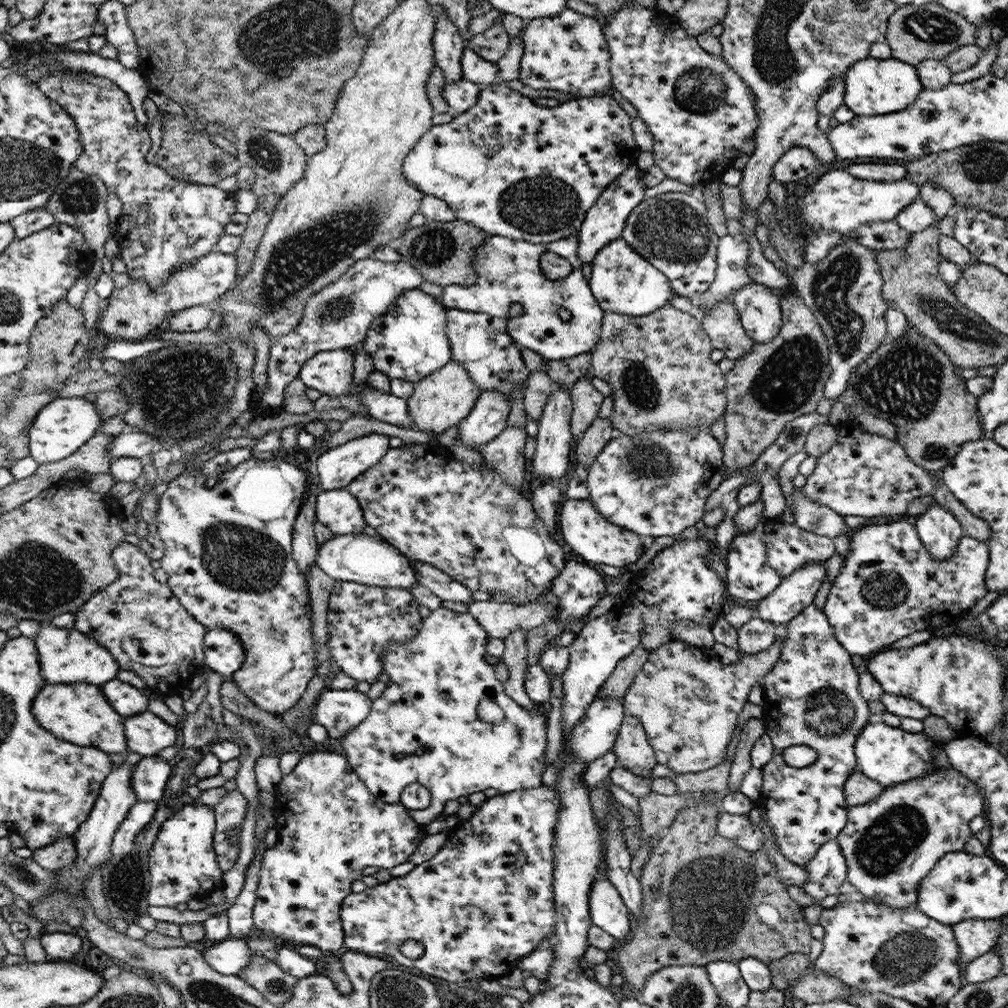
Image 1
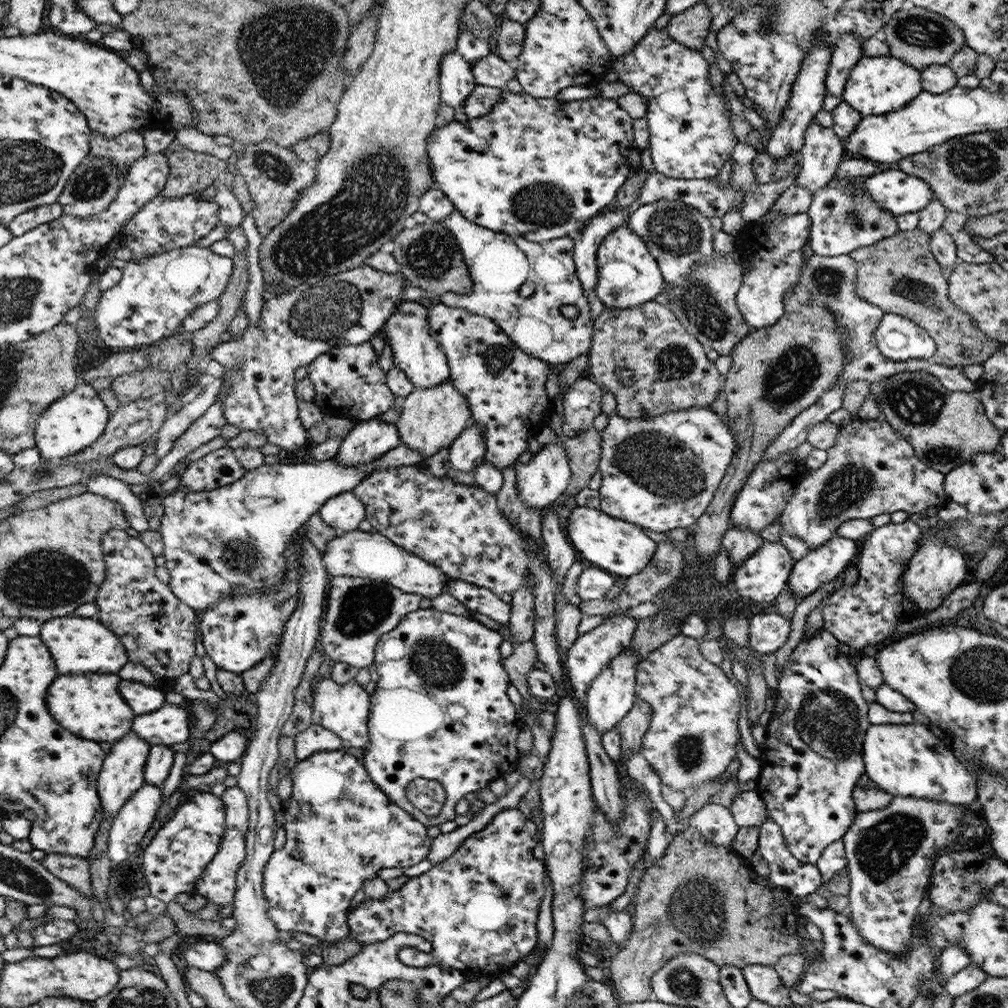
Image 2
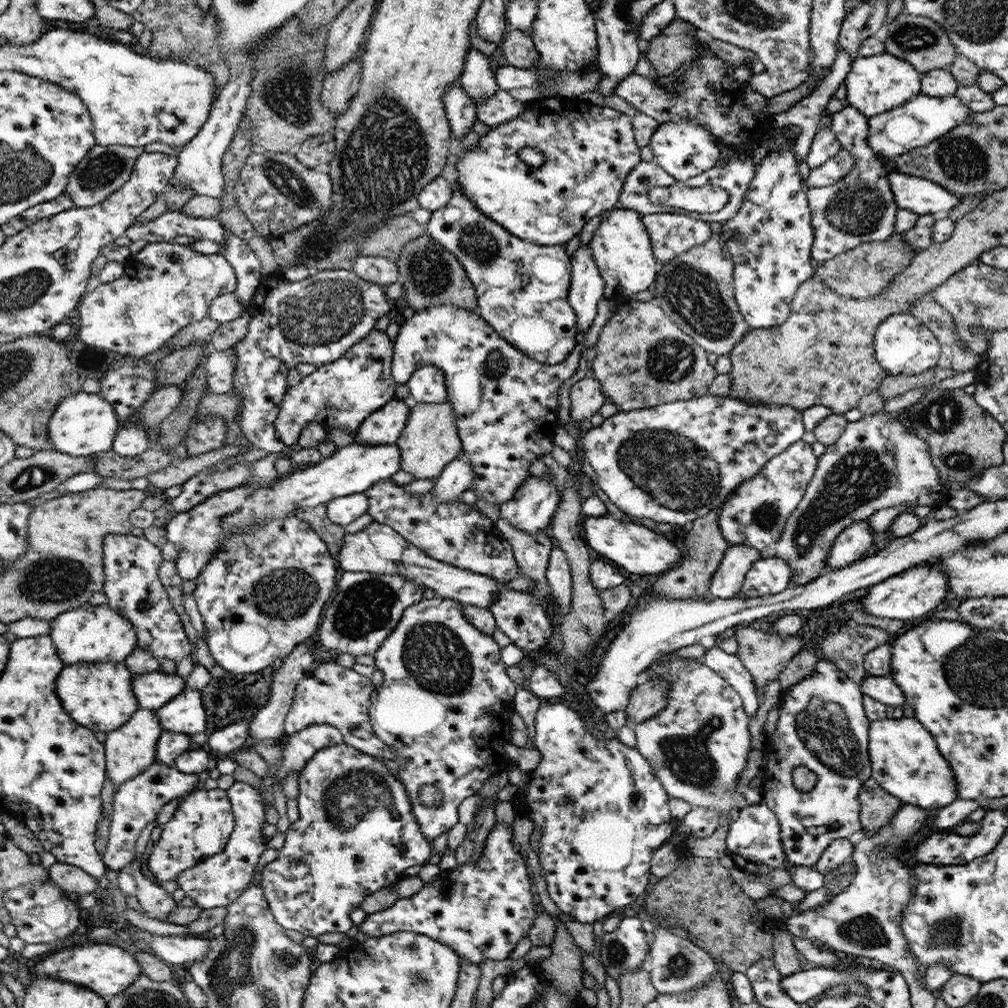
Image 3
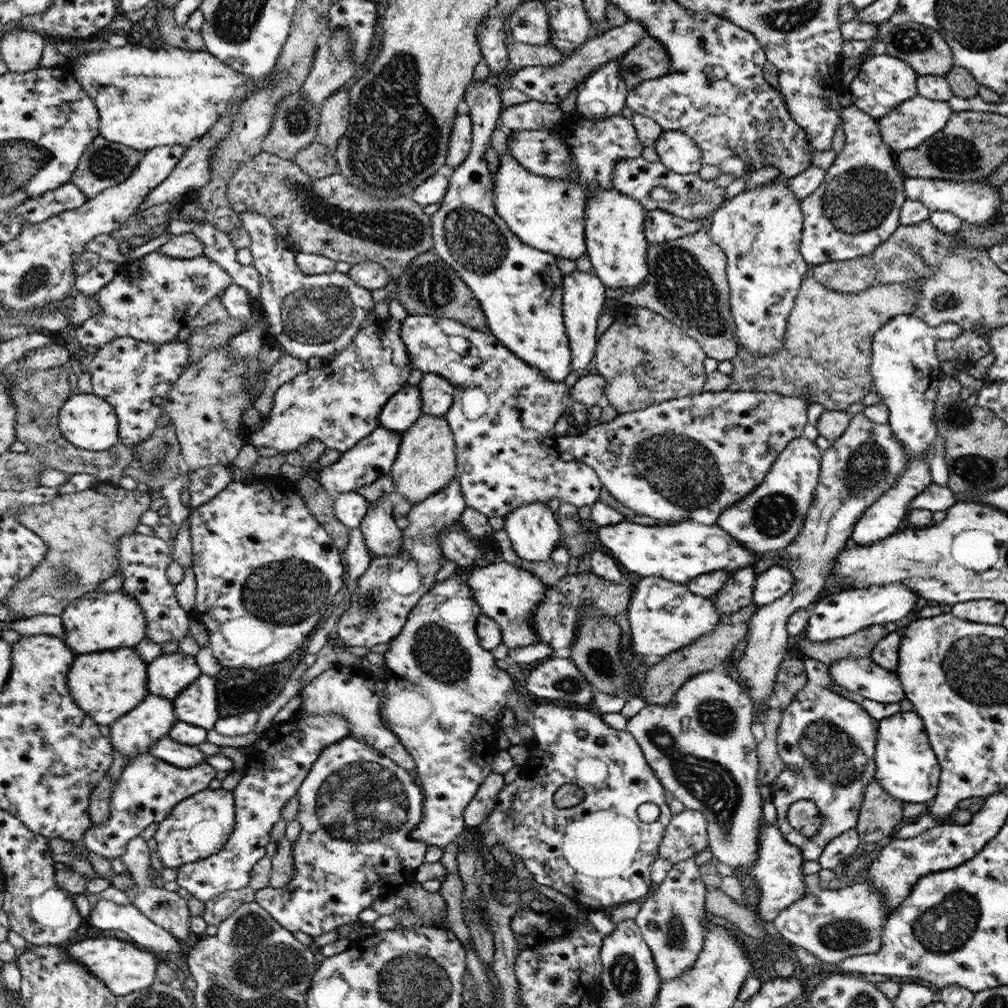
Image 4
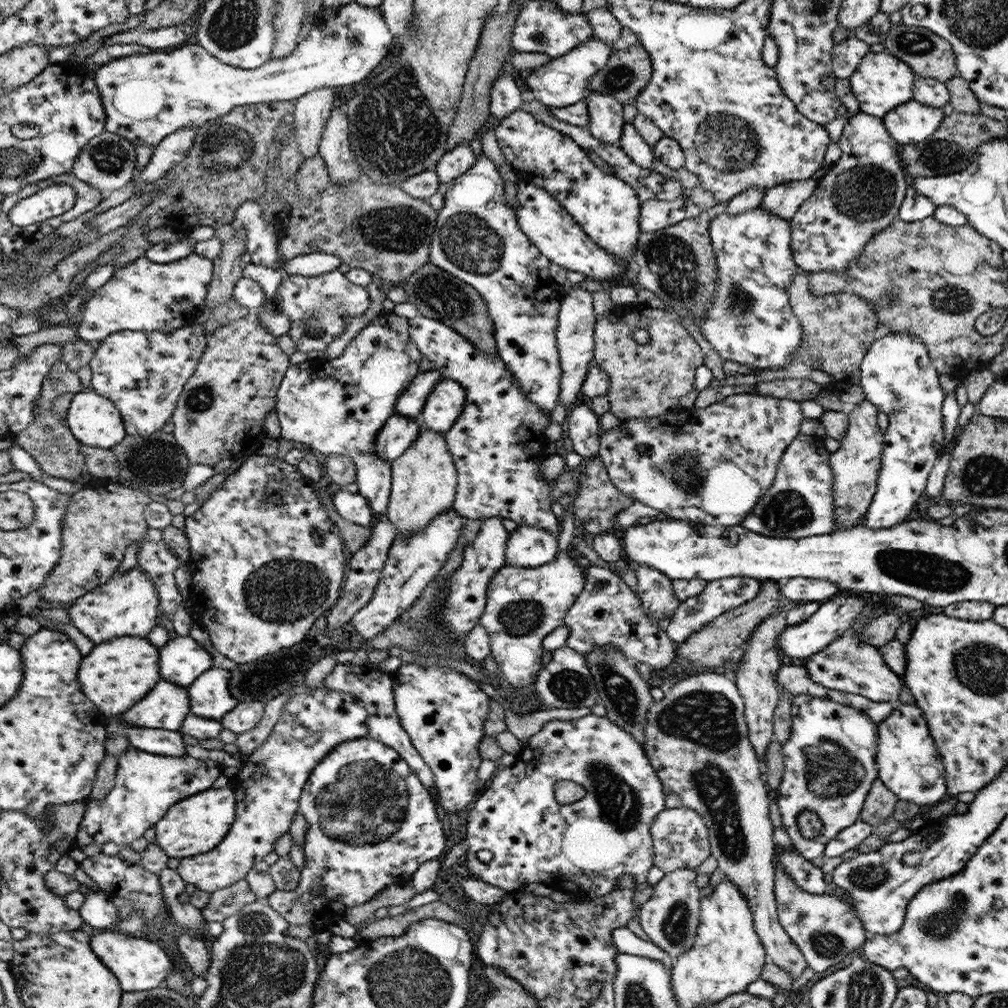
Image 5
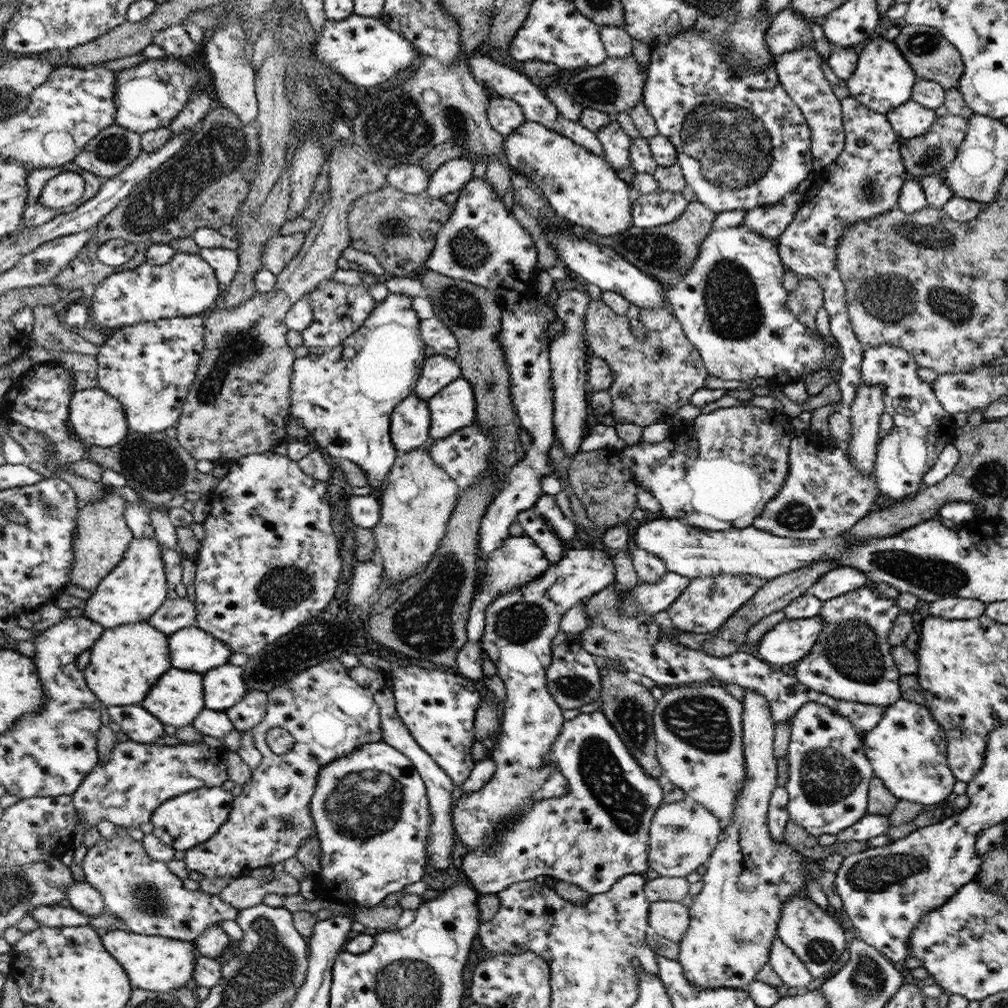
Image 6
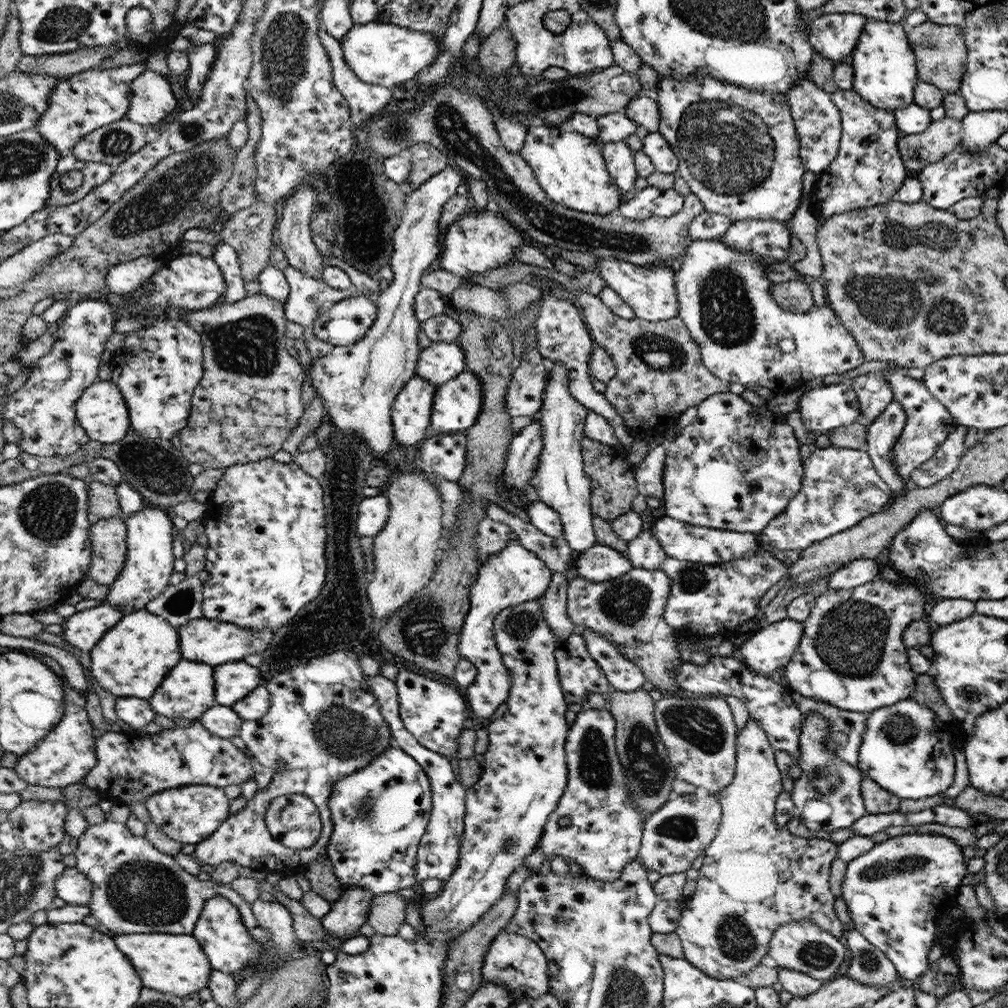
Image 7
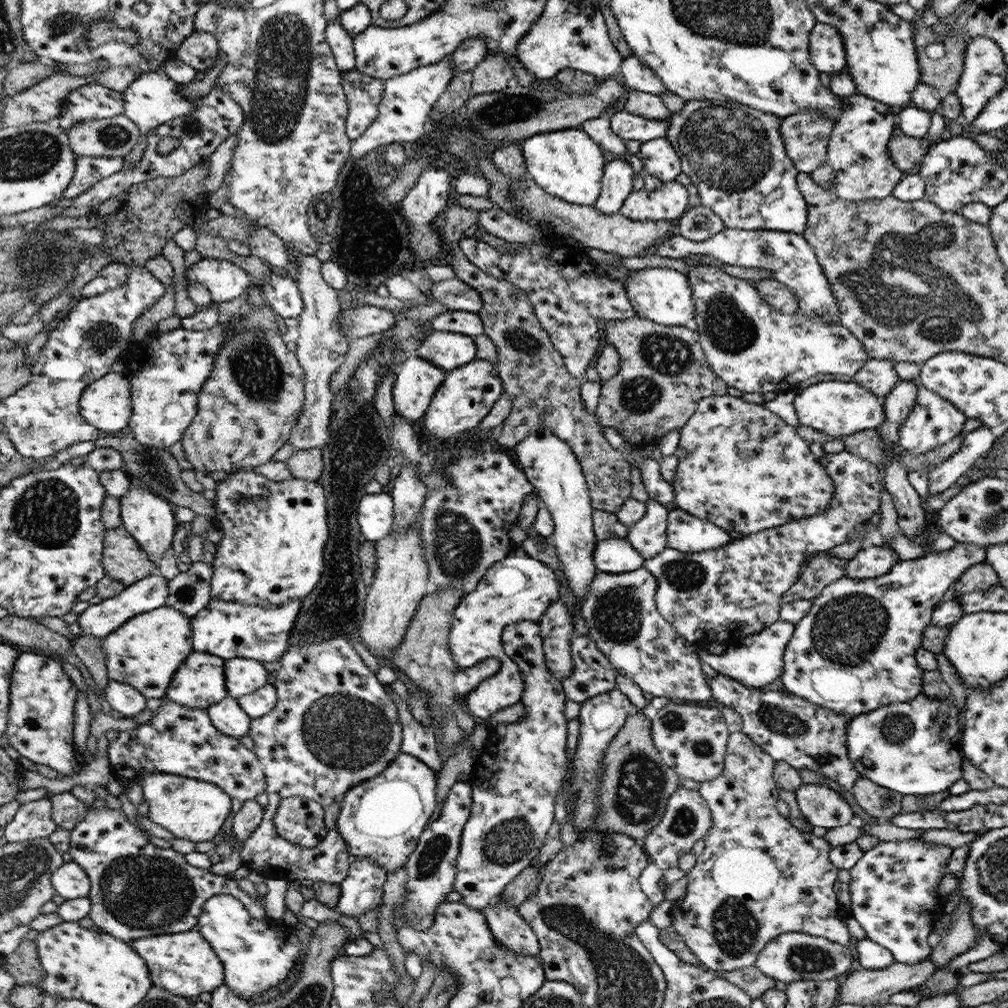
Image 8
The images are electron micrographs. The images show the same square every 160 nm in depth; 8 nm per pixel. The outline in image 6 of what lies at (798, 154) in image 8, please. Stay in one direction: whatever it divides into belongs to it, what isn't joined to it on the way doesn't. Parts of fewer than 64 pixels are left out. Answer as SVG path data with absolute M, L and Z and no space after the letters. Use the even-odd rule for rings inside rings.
M803 46L778 57L774 66L779 76L779 83L802 111L810 127L813 170L824 170L831 165L845 147L841 101L834 95L832 85L826 81L822 73L824 62L826 61L815 48L809 49Z

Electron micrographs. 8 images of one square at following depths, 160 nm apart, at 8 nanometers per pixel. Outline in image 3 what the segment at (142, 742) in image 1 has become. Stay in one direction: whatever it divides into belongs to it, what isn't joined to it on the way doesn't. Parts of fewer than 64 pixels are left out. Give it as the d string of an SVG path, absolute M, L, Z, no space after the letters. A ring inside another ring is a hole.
M185 689L178 697L168 701L162 709L155 710L163 730L182 734L198 734L206 728L206 712L201 697L202 691Z

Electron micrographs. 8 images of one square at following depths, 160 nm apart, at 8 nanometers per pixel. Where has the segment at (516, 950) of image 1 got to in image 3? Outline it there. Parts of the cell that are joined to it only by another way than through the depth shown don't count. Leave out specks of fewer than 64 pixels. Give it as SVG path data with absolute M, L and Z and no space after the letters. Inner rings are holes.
M495 821L495 825L486 837L482 854L478 860L457 864L453 869L446 870L434 880L426 882L422 890L410 898L399 899L386 911L374 912L357 926L357 932L366 933L369 937L382 937L391 933L417 933L446 943L460 959L478 965L482 961L504 960L516 949L518 942L529 934L534 918L537 917L532 902L532 882L526 870L525 856L512 848L510 844L512 825Z

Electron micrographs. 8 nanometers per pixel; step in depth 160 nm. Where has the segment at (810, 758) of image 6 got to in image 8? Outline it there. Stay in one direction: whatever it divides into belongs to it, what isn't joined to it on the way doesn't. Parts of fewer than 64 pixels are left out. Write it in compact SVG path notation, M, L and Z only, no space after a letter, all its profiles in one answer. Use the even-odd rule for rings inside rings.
M802 783L796 790L796 800L811 826L836 828L856 819L854 811L841 793L820 783Z

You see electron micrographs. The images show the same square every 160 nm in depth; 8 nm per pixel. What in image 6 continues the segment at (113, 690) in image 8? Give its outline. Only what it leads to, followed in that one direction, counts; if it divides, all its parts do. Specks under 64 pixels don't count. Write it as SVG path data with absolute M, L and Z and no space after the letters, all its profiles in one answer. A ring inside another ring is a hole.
M141 705L107 707L109 720L116 722L130 741L155 744L165 735L164 724Z

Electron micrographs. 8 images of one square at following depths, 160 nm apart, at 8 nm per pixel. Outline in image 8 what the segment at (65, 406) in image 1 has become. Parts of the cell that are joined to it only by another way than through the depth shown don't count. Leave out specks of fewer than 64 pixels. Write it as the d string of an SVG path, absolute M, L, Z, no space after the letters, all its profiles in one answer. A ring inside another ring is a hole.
M106 373L83 390L82 414L88 424L112 435L128 427L134 413L131 379L127 374Z

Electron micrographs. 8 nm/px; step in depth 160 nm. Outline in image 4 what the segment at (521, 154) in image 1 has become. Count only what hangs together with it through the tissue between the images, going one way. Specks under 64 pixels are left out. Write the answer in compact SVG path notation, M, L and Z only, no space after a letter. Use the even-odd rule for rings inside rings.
M578 114L573 118L564 116L555 125L544 128L554 134L562 134L567 145L574 151L575 181L553 179L532 174L510 152L499 158L495 178L495 198L499 215L510 229L528 246L550 254L577 260L587 254L586 212L588 197L593 190L605 190L614 185L615 164L623 158L638 158L643 153L642 140L635 125L622 115L610 118L587 119Z

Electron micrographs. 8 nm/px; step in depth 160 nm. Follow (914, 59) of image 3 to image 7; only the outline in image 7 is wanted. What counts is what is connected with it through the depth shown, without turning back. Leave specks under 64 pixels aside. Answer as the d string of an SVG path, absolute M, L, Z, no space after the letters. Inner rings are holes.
M925 21L914 26L907 33L907 37L908 44L916 56L919 80L933 84L947 94L958 92L966 72L967 60L967 46L964 42L963 30L959 26L938 25Z

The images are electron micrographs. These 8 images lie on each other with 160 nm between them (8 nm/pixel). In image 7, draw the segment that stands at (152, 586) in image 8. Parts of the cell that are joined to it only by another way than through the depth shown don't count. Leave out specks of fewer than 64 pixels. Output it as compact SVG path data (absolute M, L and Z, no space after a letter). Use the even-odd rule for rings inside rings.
M102 601L100 605L83 611L76 611L72 616L65 619L63 622L65 629L62 635L72 646L76 646L76 648L80 648L84 651L91 651L95 648L95 645L102 640L104 633L114 628L125 614L128 614L128 612L123 610L123 608L112 606L110 602Z

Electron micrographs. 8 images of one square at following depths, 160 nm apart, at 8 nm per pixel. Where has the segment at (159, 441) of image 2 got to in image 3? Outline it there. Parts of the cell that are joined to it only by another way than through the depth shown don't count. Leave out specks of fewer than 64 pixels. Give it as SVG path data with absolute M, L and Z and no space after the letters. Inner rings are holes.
M233 347L226 351L214 351L205 366L207 386L214 394L232 390L235 373L235 352Z

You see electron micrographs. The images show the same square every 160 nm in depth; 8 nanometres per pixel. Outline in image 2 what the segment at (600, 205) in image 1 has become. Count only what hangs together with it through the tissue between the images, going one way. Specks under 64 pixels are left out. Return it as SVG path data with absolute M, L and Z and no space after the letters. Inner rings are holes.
M614 208L595 214L586 226L580 230L580 237L575 240L575 271L583 283L583 291L589 293L598 288L598 252L599 246L609 234L626 223L627 208Z

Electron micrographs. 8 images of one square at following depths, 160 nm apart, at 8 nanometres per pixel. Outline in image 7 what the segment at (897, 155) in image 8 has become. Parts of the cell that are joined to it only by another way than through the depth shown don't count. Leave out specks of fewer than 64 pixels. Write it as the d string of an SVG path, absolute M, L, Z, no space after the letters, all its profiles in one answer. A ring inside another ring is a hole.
M944 117L931 122L923 133L901 135L897 145L904 166L909 170L923 170L952 152L963 139L962 123L957 118Z

